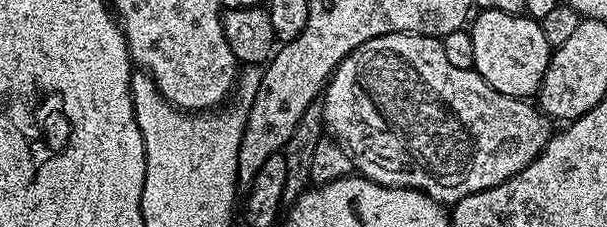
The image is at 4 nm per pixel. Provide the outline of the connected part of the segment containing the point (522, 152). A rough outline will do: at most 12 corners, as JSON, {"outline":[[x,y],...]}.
{"outline":[[387,34],[340,61],[323,129],[363,177],[455,204],[554,133],[531,101]]}

